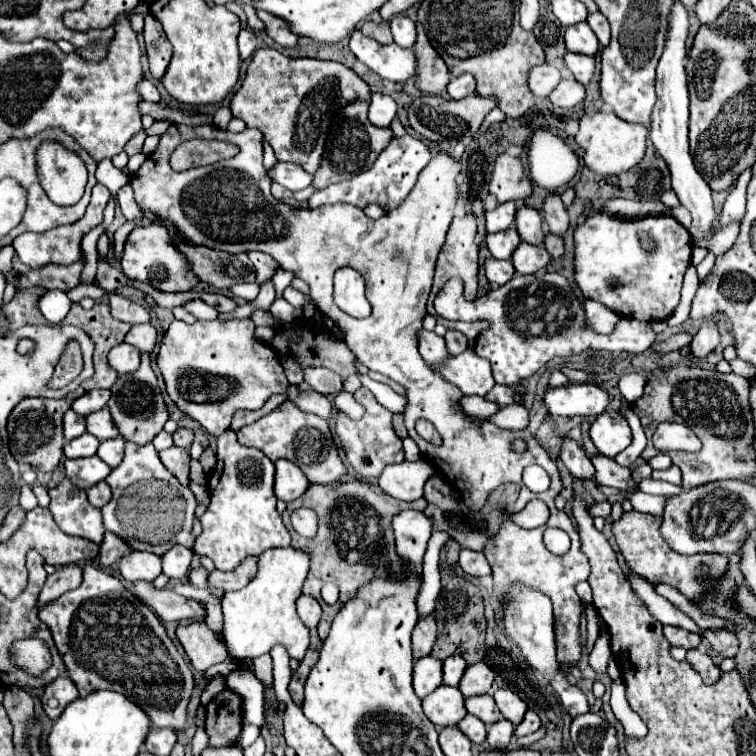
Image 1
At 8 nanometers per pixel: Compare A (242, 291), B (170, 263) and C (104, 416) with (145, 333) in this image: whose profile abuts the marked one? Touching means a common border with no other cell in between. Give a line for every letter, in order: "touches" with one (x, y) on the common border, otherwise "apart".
A: apart
B: apart
C: apart

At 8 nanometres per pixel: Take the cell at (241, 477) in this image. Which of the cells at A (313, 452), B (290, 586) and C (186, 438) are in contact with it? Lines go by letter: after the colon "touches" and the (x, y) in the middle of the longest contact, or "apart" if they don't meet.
A: touches (254, 447)
B: touches (273, 547)
C: apart

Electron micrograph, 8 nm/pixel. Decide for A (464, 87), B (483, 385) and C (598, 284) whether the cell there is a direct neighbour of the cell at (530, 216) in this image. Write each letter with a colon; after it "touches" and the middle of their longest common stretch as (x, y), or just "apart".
A: apart
B: apart
C: apart

